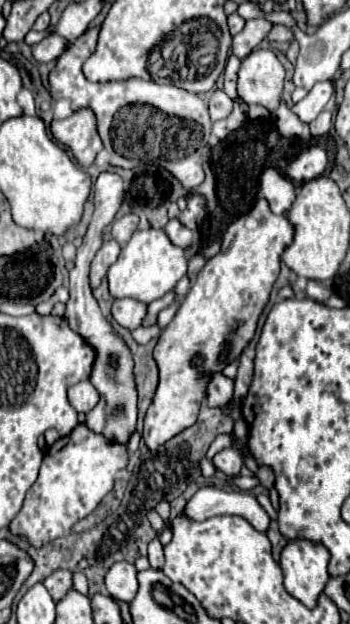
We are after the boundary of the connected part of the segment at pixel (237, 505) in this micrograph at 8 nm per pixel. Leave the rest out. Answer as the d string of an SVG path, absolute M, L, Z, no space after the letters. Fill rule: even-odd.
M215 486L201 488L185 506L183 514L191 520L207 520L219 514L237 514L251 522L253 528L265 532L269 528L267 512L255 502L251 492L241 490L221 490Z

